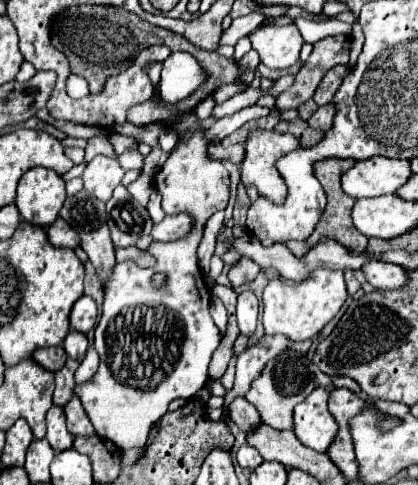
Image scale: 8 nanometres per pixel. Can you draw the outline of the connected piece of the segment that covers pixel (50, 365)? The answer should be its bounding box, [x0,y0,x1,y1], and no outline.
[33,345,67,371]

